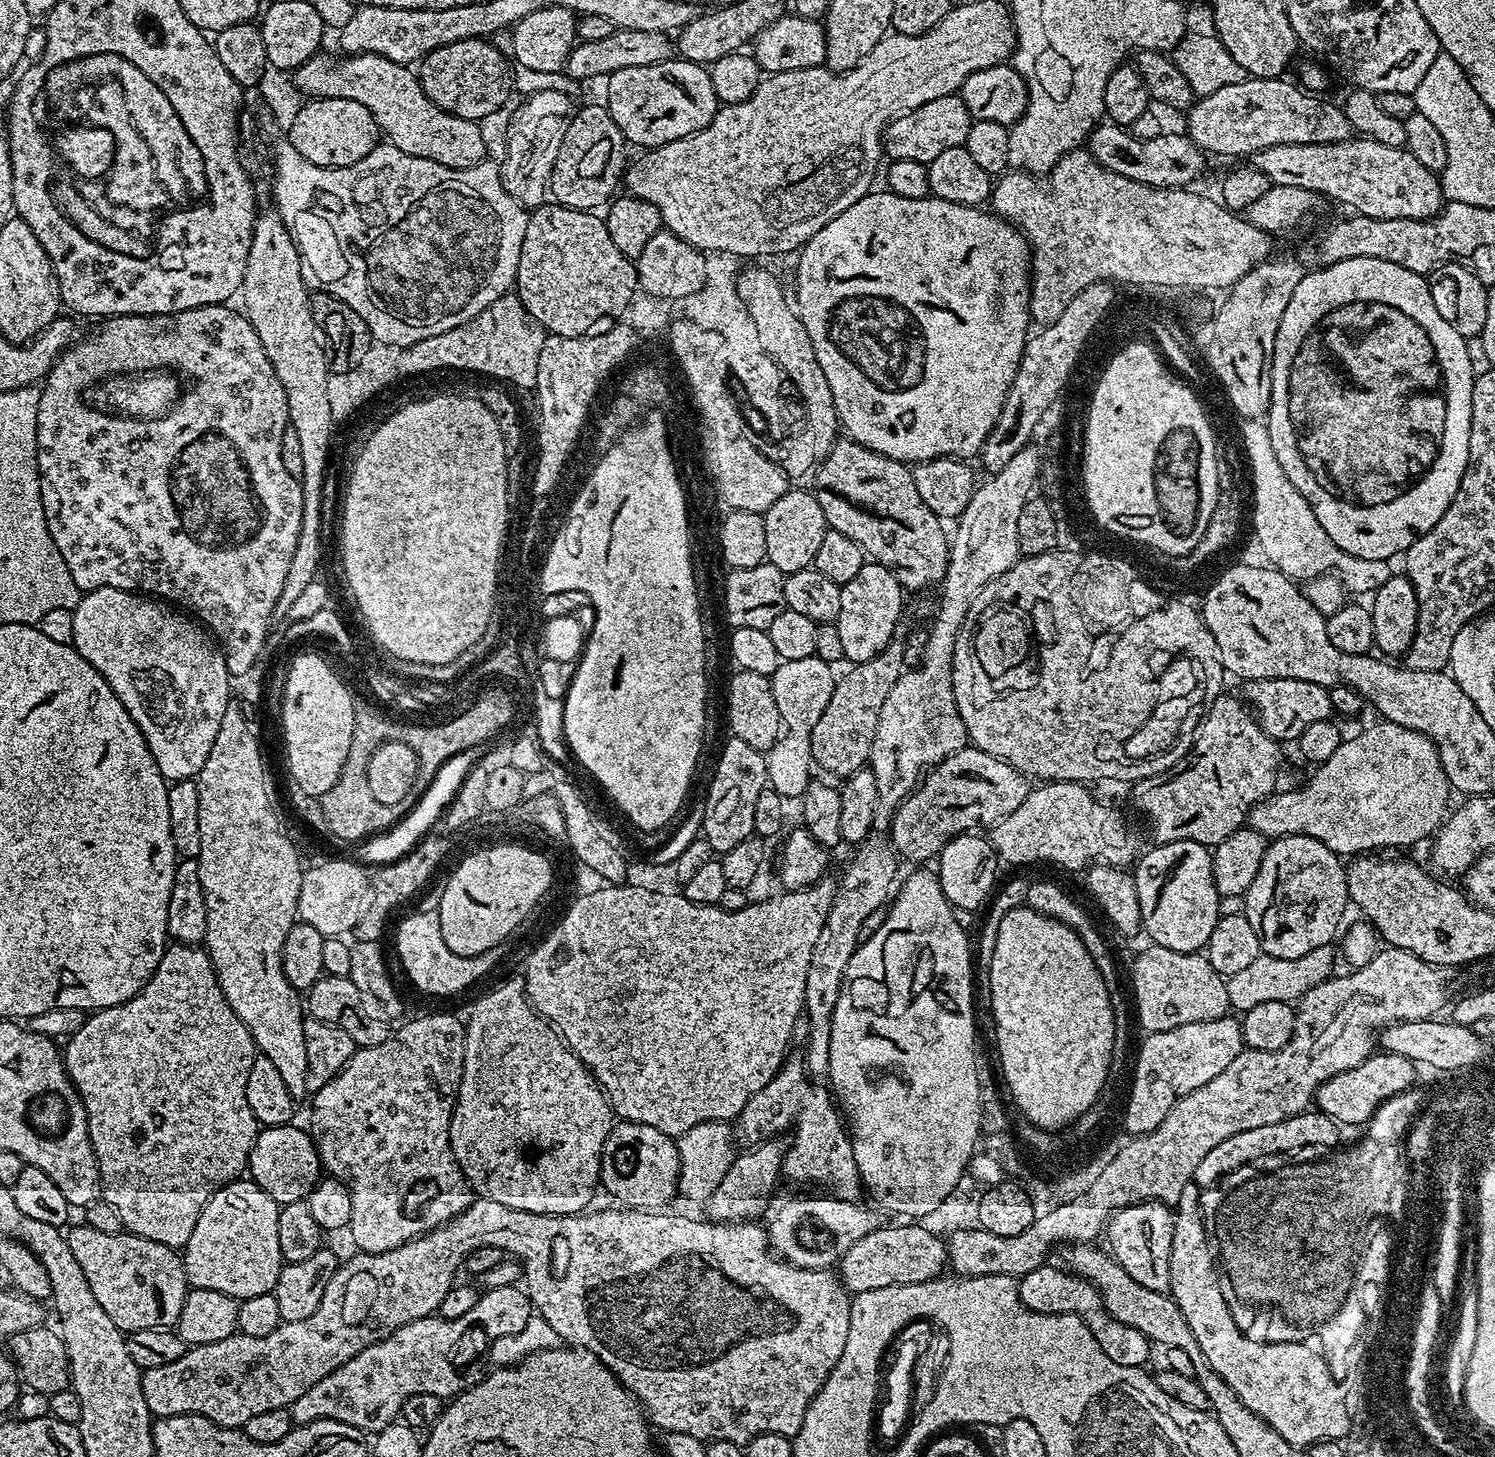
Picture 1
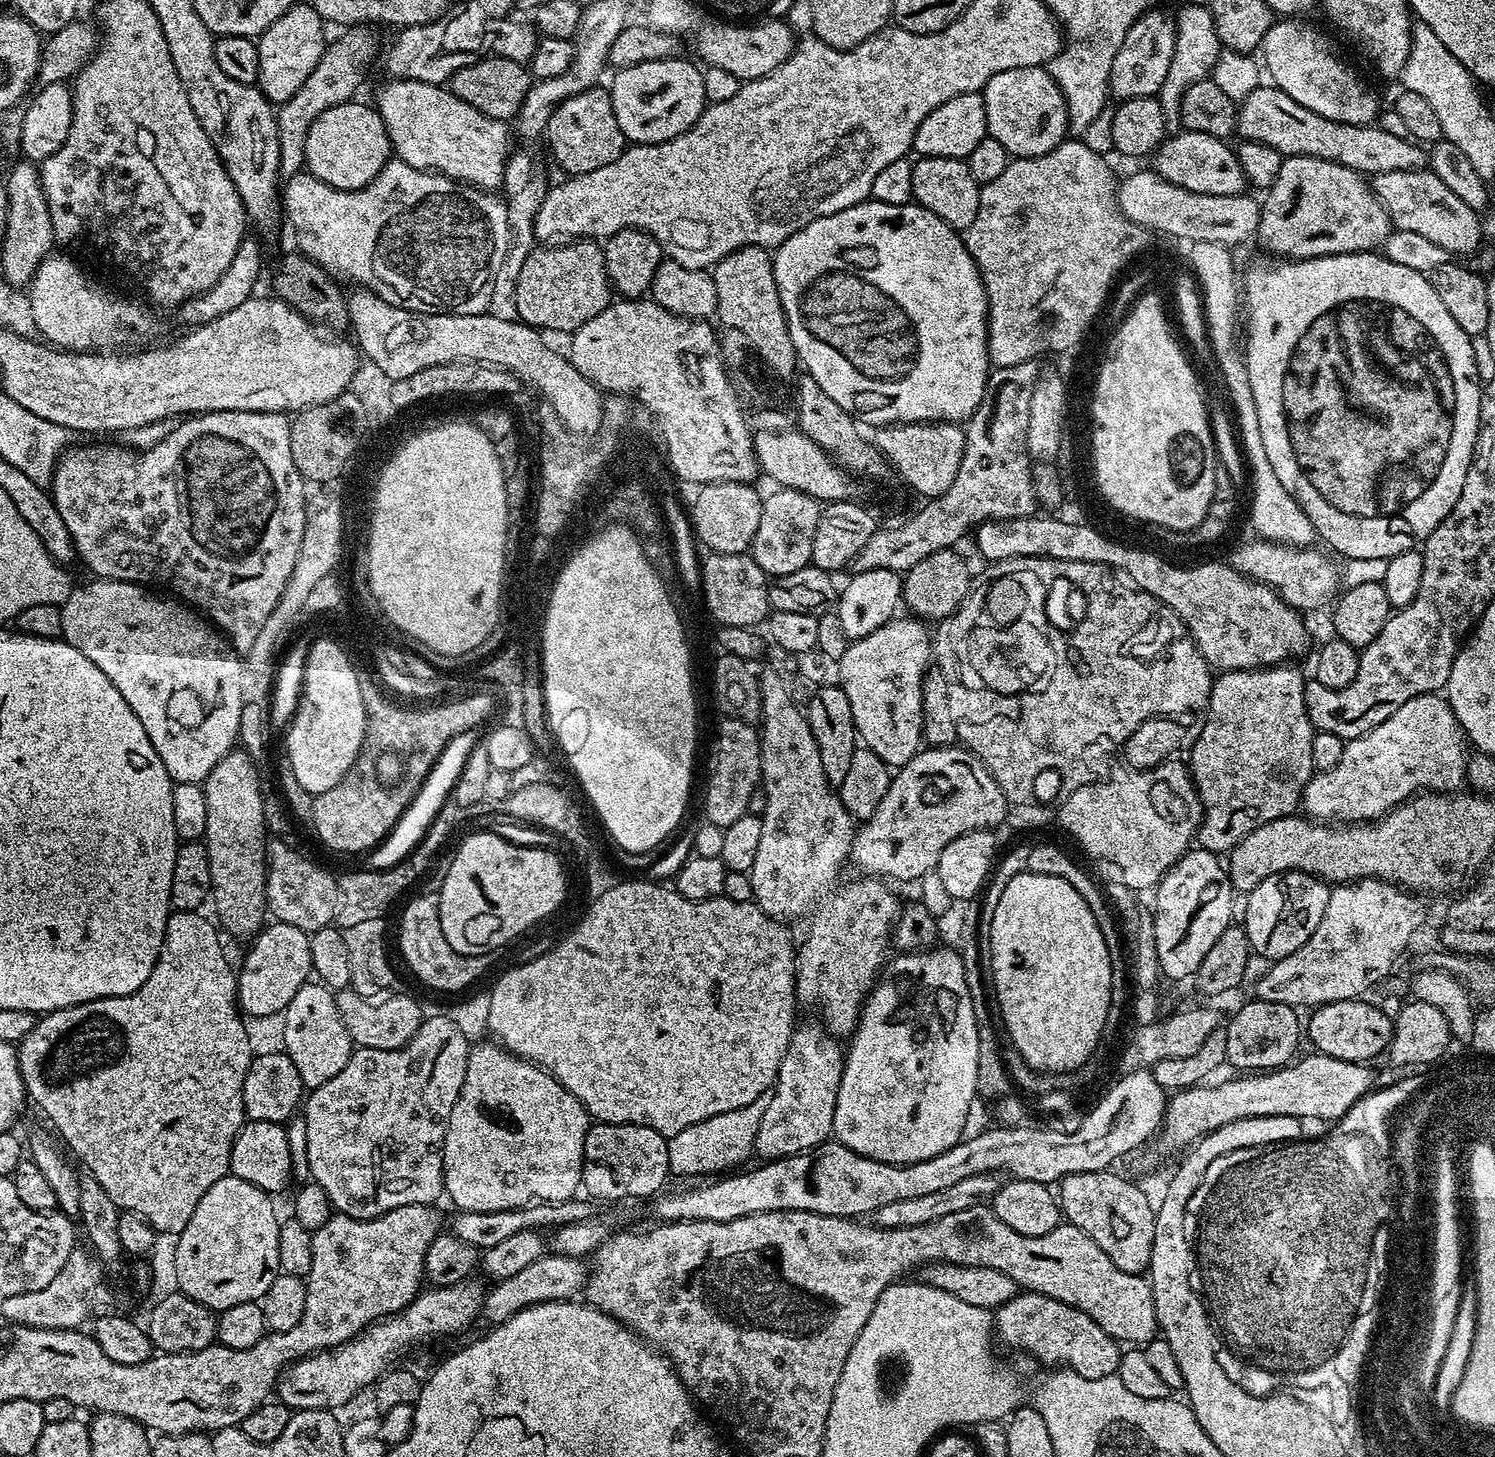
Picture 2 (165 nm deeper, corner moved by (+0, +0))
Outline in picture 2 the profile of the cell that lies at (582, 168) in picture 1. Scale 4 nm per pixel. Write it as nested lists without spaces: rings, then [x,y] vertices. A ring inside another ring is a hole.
[[[607,87],[587,88],[559,104],[548,123],[546,141],[556,164],[569,177],[590,174],[610,166],[624,153],[626,141],[614,114],[612,94]]]

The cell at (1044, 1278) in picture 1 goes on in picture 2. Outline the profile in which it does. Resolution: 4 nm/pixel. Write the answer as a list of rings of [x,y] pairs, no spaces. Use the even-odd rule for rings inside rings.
[[[1024,1290],[1001,1308],[995,1309],[994,1328],[999,1339],[1001,1336],[1010,1347],[1025,1348],[1042,1363],[1052,1364],[1048,1366],[1067,1366],[1088,1380],[1119,1373],[1121,1345],[1075,1304],[1055,1300],[1041,1292]]]

